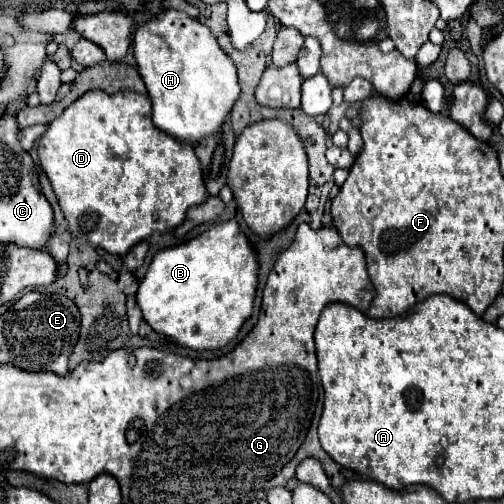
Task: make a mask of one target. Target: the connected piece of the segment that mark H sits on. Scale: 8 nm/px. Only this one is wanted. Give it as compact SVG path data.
M166 10L142 24L134 32L134 58L146 88L150 88L154 126L180 142L194 146L214 136L240 96L234 62L204 24L182 12Z

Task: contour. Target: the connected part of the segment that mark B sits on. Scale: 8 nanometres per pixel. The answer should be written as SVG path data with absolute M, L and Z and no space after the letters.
M234 220L222 222L206 230L204 234L172 246L158 250L152 264L138 286L136 302L142 310L142 318L152 330L168 336L172 342L192 348L192 350L216 350L226 346L240 330L244 320L252 314L254 294L258 284L258 262L250 248L246 236L240 232Z

